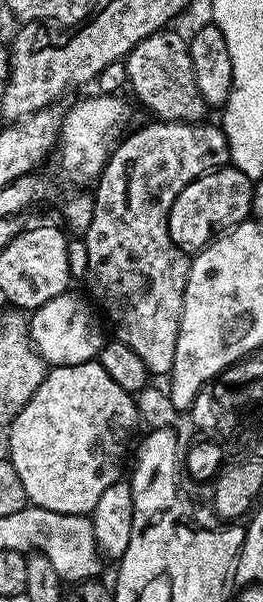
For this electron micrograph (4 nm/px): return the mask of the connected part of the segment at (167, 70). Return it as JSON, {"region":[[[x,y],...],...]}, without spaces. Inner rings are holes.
{"region":[[[160,31],[141,39],[127,52],[127,85],[135,92],[135,97],[148,109],[152,118],[160,121],[189,121],[199,123],[209,113],[205,99],[201,99],[201,91],[197,91],[197,79],[193,75],[193,59],[187,50],[188,42],[185,37],[172,31]]]}

